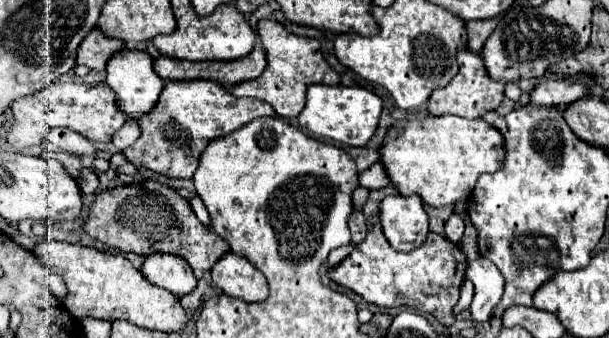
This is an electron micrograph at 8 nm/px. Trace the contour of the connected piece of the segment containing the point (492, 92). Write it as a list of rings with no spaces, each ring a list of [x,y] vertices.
[[[463,48],[457,54],[457,62],[459,62],[459,72],[455,74],[455,78],[445,88],[433,90],[433,94],[429,98],[429,112],[433,116],[457,114],[457,116],[463,116],[463,118],[481,118],[485,112],[495,110],[503,100],[505,82],[493,80],[487,74],[487,68],[483,64],[481,54],[475,54],[469,48]]]

